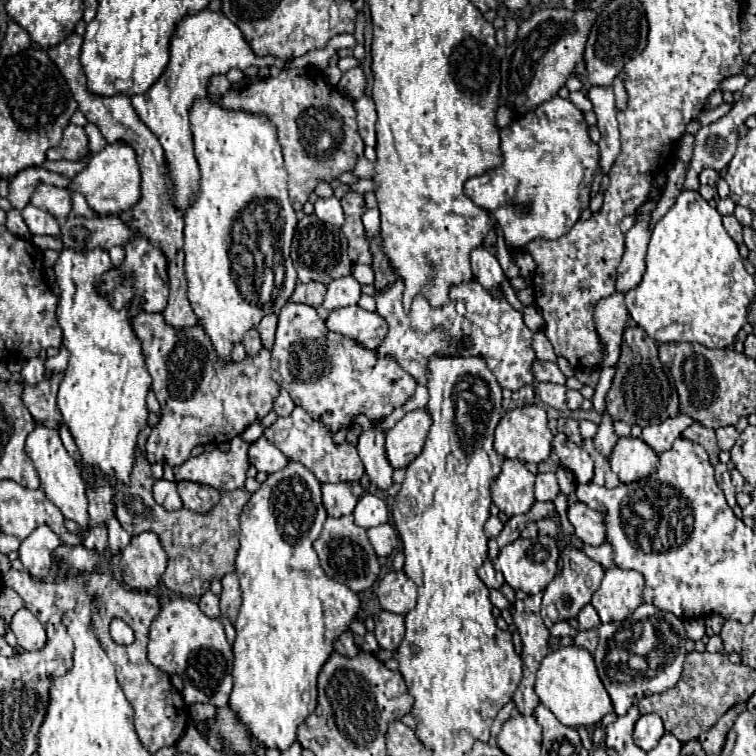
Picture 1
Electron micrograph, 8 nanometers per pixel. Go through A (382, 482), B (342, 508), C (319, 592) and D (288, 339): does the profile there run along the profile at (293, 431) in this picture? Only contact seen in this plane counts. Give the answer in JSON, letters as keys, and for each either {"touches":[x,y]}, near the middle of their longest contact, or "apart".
{"A":{"touches":[360,459]},"B":{"touches":[337,482]},"C":{"touches":[307,468]},"D":{"touches":[315,418]}}

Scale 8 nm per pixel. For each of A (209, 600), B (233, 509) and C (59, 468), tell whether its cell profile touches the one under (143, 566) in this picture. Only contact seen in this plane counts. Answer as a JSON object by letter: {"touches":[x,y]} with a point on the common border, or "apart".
{"A":"apart","B":{"touches":[161,546]},"C":"apart"}

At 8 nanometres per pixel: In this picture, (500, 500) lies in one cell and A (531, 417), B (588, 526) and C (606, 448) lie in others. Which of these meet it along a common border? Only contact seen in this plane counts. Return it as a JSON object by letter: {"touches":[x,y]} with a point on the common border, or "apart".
{"A":{"touches":[515,458]},"B":"apart","C":"apart"}

